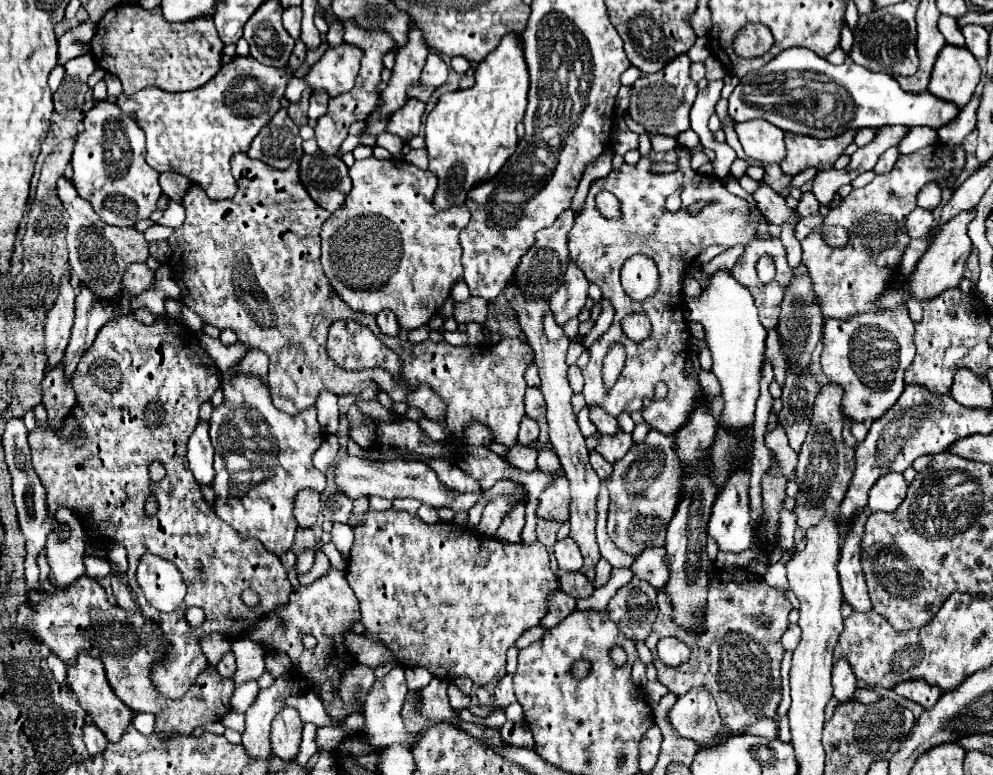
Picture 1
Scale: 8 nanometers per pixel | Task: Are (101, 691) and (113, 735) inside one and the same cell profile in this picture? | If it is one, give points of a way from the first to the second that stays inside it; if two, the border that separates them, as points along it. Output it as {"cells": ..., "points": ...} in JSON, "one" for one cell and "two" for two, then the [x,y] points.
{"cells":"one","points":[[110,712]]}

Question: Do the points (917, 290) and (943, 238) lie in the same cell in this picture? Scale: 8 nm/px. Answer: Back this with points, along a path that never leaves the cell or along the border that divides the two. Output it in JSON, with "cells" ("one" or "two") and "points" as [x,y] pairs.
{"cells":"one","points":[[936,266]]}

